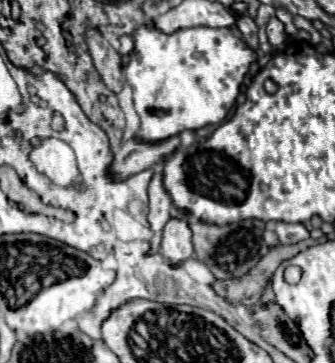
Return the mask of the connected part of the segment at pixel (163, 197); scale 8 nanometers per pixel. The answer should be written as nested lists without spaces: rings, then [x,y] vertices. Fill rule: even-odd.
[[[154,173],[152,181],[148,185],[148,195],[150,195],[148,221],[156,233],[152,239],[152,251],[158,251],[158,245],[162,239],[162,227],[166,225],[166,219],[170,219],[170,209],[172,209],[172,199],[162,185],[162,173]]]

